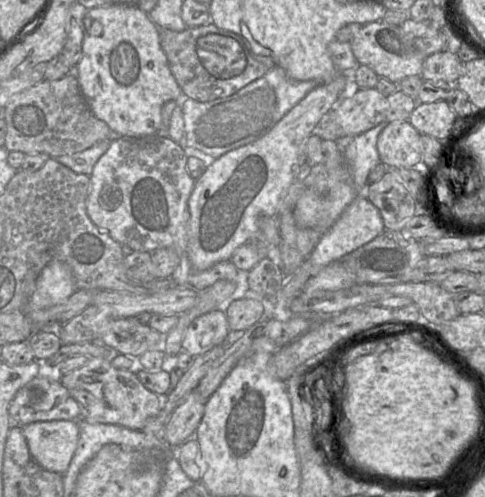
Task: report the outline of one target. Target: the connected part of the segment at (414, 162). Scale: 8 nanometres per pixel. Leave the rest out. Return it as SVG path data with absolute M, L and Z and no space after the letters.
M408 120L389 122L378 136L377 151L389 167L422 167L422 137Z

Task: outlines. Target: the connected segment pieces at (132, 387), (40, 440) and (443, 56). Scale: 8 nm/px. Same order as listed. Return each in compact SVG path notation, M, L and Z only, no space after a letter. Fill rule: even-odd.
M92 357L84 366L62 375L60 382L68 390L81 388L91 393L92 404L86 406L83 414L83 419L91 424L113 424L142 430L162 410L163 397L148 390L135 372L113 367L110 358Z
M78 420L37 421L23 427L32 458L44 469L64 474L80 436Z
M439 51L425 57L421 77L423 81L456 82L463 74L463 64L457 54Z

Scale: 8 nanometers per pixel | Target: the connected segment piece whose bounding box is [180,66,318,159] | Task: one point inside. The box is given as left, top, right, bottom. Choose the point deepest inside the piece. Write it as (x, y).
(216, 127)

